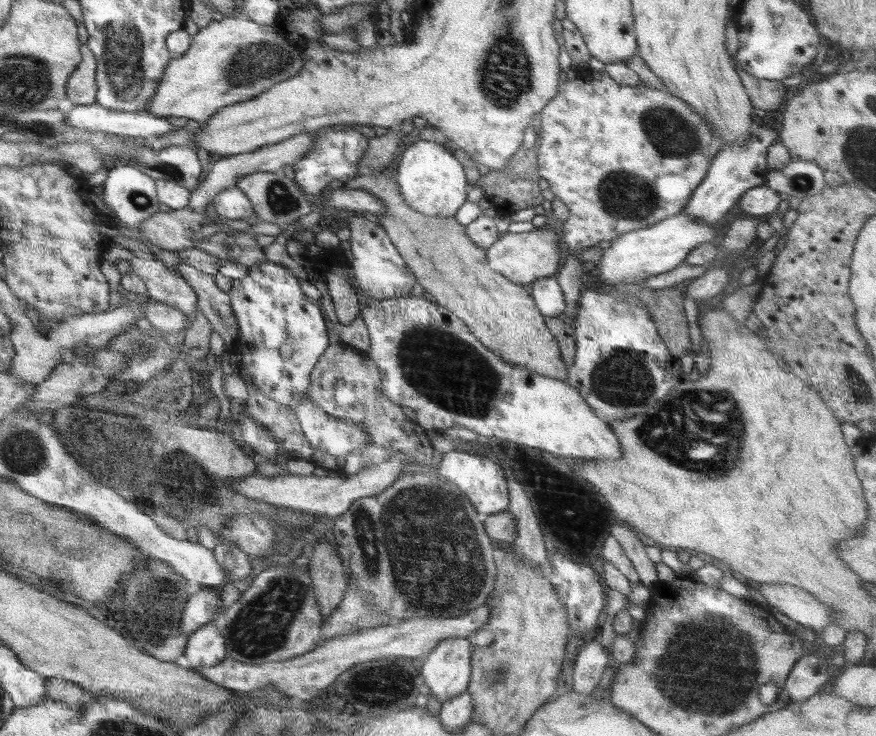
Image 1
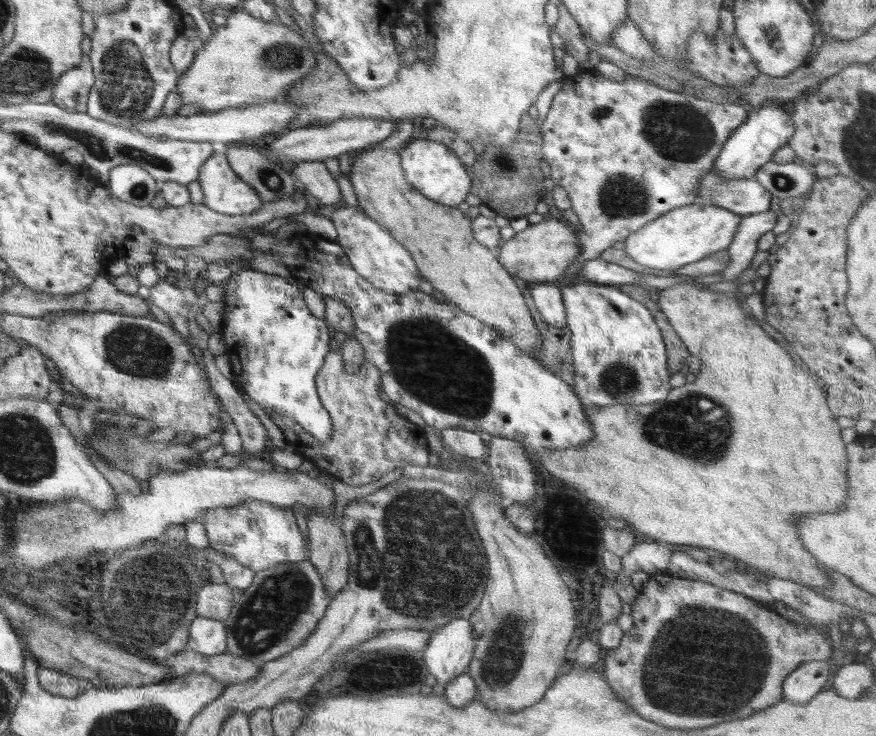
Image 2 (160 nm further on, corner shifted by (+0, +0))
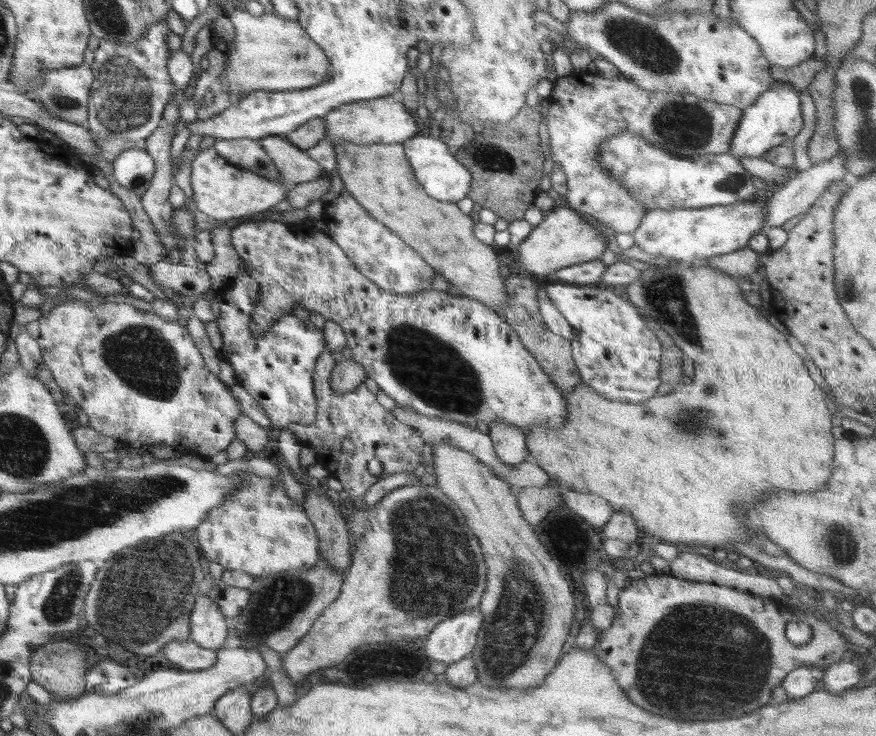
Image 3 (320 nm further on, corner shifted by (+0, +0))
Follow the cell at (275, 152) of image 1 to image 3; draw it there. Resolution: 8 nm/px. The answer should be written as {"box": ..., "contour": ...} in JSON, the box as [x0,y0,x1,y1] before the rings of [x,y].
{"box":[325,95,420,146],"contour":[[[388,95],[369,101],[358,101],[331,110],[325,117],[326,132],[330,134],[333,146],[336,141],[354,144],[403,143],[420,130],[420,120],[404,106],[399,95]]]}

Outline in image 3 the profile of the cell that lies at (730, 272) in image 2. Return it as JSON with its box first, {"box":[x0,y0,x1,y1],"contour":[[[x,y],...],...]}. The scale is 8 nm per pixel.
{"box":[765,152,849,230],"contour":[[[840,152],[828,160],[813,164],[807,170],[794,173],[790,182],[784,184],[768,199],[765,206],[765,230],[776,226],[781,227],[786,220],[790,220],[794,216],[802,216],[816,202],[817,197],[826,191],[826,187],[845,178],[849,178],[849,174],[845,167],[844,153]]]}

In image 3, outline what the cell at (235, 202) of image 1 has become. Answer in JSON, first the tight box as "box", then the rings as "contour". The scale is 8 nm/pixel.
{"box":[191,147,291,221],"contour":[[[214,147],[201,150],[192,161],[191,182],[194,202],[200,212],[221,221],[256,215],[285,200],[291,184],[284,178],[264,178],[222,158]]]}

